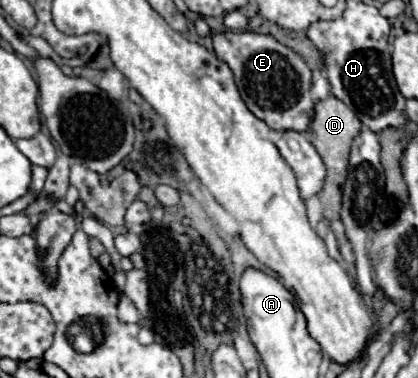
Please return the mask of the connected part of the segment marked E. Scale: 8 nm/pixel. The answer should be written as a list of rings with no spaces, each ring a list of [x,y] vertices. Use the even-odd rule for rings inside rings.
[[[224,31],[212,35],[212,39],[216,57],[232,69],[242,101],[258,119],[274,131],[308,131],[316,105],[310,93],[312,71],[296,51],[282,45],[272,35],[254,31]]]

